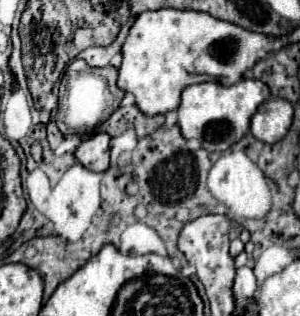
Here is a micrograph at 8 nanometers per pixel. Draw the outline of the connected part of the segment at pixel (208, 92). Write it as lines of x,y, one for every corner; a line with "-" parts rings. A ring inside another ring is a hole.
246,78
232,86
224,86
220,82
192,84
182,92
182,102
178,106
178,126
186,140
196,138
208,152
222,152
248,132
252,114
266,98
270,98
270,90
262,80
256,78

